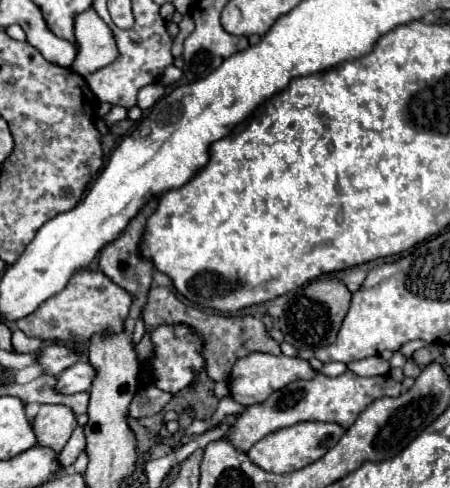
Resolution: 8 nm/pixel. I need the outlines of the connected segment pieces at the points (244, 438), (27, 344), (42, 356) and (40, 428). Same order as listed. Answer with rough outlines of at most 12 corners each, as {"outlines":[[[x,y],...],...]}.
{"outlines":[[[316,374],[246,406],[224,440],[248,452],[306,420],[348,430],[374,400],[400,396],[390,376]],[[22,330],[12,332],[16,354],[38,352],[42,342],[26,336]],[[52,344],[40,350],[44,374],[56,376],[78,362],[78,354]],[[40,406],[32,420],[36,446],[60,452],[74,428],[72,410]]]}

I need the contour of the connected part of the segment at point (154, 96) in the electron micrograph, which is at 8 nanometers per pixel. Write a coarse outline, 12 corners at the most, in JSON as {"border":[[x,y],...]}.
{"border":[[160,82],[148,84],[138,92],[138,106],[148,110],[164,96]]}

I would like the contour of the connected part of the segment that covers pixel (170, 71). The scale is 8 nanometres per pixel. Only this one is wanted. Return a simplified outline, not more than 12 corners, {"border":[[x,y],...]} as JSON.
{"border":[[172,64],[164,70],[160,82],[165,86],[180,80],[182,71]]}

